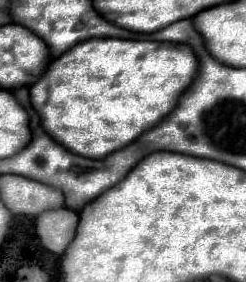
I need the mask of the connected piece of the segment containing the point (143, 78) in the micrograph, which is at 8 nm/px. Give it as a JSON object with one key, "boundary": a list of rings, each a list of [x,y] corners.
{"boundary":[[[87,39],[65,51],[61,57],[51,61],[47,75],[29,87],[29,99],[37,115],[41,117],[43,129],[57,141],[89,159],[103,159],[105,155],[123,149],[133,143],[143,131],[151,129],[159,119],[167,117],[183,91],[191,85],[197,75],[197,57],[189,45],[183,43],[159,43],[159,41],[133,41],[133,39]]]}

